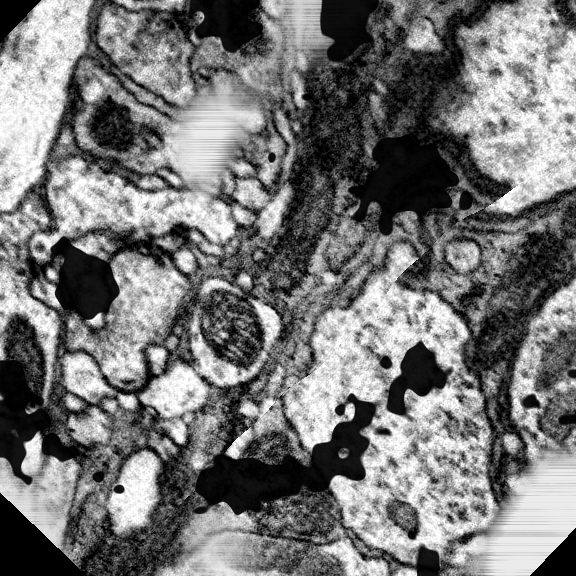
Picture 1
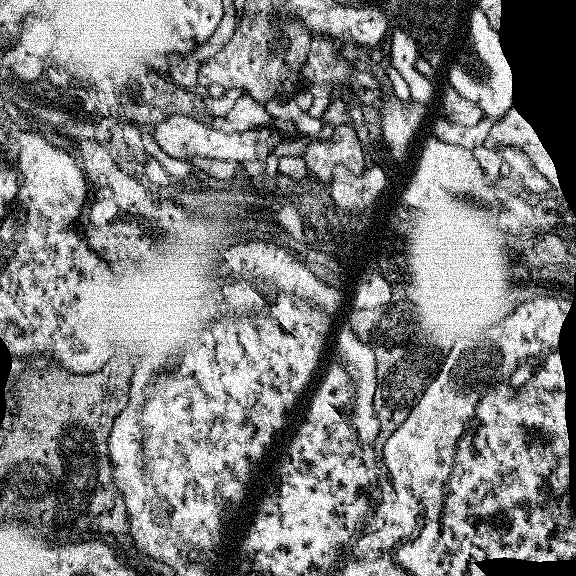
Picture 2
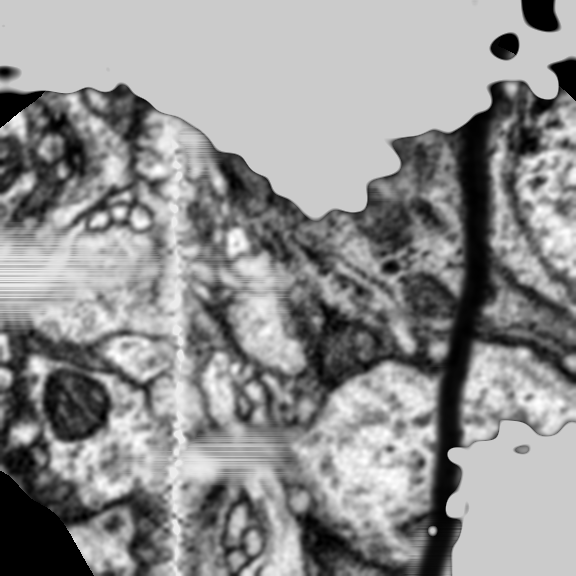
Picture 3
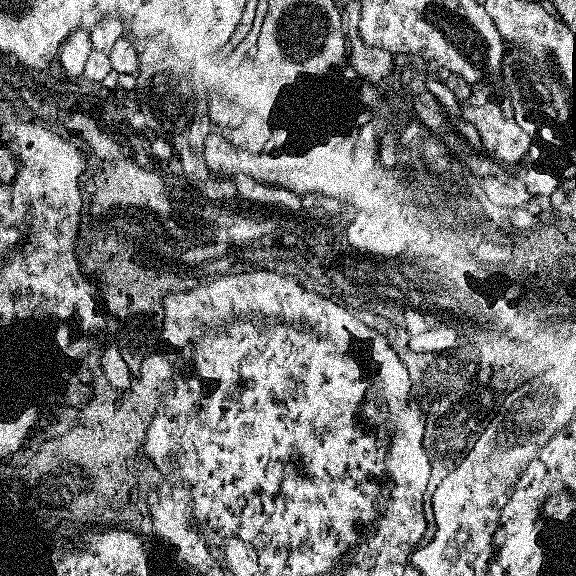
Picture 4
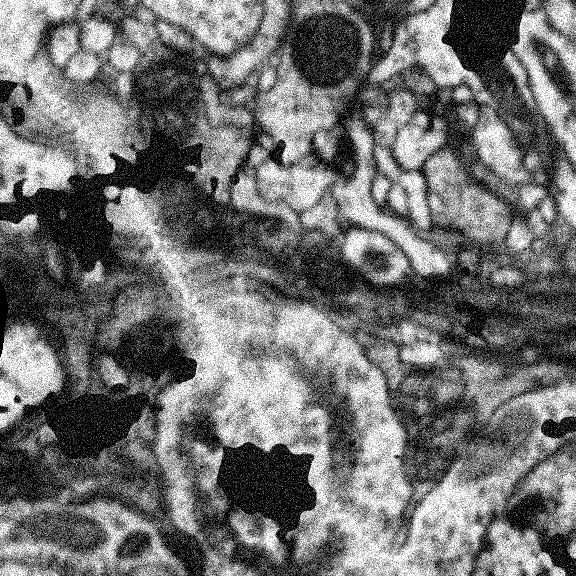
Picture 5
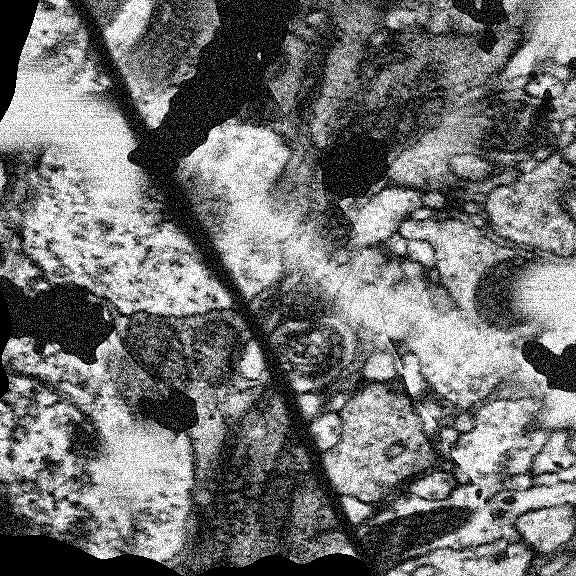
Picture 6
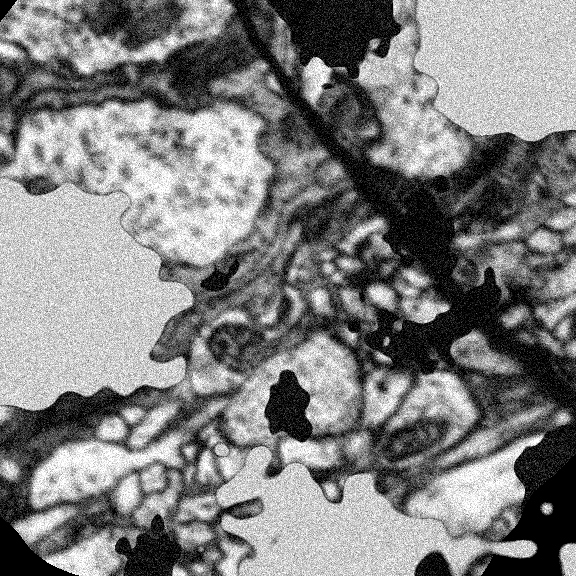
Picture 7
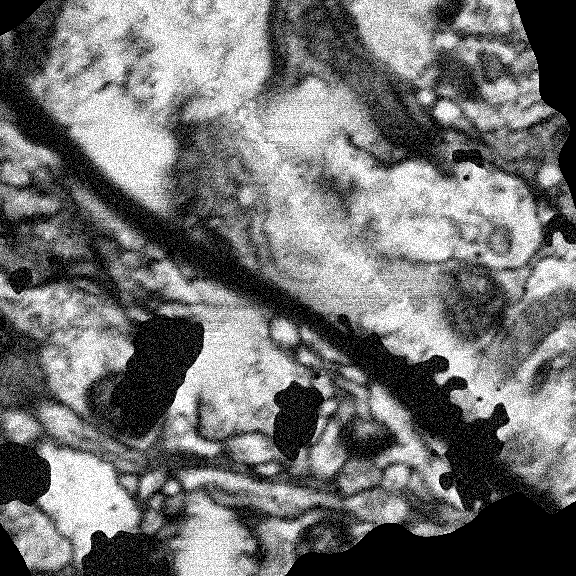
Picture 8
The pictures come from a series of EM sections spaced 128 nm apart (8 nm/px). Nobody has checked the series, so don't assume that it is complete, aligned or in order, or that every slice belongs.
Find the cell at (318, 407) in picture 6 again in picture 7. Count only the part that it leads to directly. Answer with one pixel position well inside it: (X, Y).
(157, 419)

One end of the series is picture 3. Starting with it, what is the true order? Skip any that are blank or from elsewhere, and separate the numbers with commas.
3, 8, 7, 1, 6, 5, 4, 2

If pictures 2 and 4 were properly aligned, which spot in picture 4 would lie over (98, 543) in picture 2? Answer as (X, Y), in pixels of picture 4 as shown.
(105, 552)

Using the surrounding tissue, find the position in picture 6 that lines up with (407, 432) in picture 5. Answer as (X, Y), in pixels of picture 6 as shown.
(181, 332)

